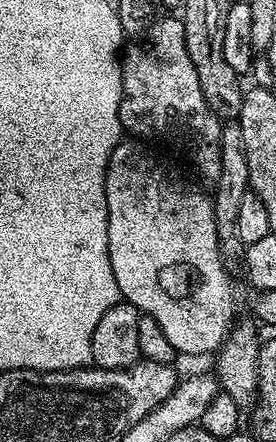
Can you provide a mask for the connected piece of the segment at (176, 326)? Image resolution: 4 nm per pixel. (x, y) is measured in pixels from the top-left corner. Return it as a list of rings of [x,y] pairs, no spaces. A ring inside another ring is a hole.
[[[131,140],[120,141],[111,154],[111,159],[107,165],[107,175],[105,176],[105,204],[107,205],[107,219],[109,220],[109,264],[113,264],[113,276],[117,280],[117,288],[122,301],[128,302],[131,306],[136,306],[140,315],[157,320],[157,324],[161,324],[161,332],[165,332],[169,344],[173,344],[176,355],[214,355],[223,345],[223,340],[227,337],[231,327],[235,325],[237,313],[235,314],[235,286],[231,283],[230,272],[226,270],[228,267],[225,265],[223,253],[219,251],[217,224],[215,223],[213,204],[211,203],[212,195],[210,193],[202,194],[201,191],[194,190],[191,186],[182,186],[181,183],[166,178],[153,163],[147,162],[147,158],[143,155],[143,150],[139,146],[142,145]]]

